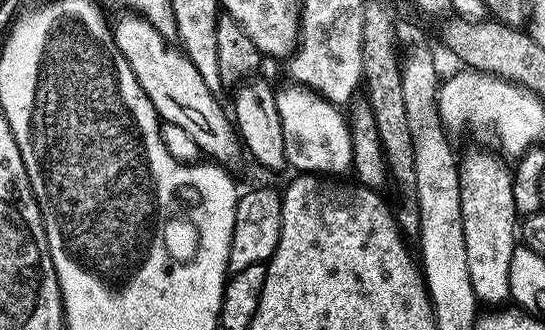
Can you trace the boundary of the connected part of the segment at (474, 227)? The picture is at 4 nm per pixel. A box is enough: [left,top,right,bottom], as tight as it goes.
[459,155,519,309]

